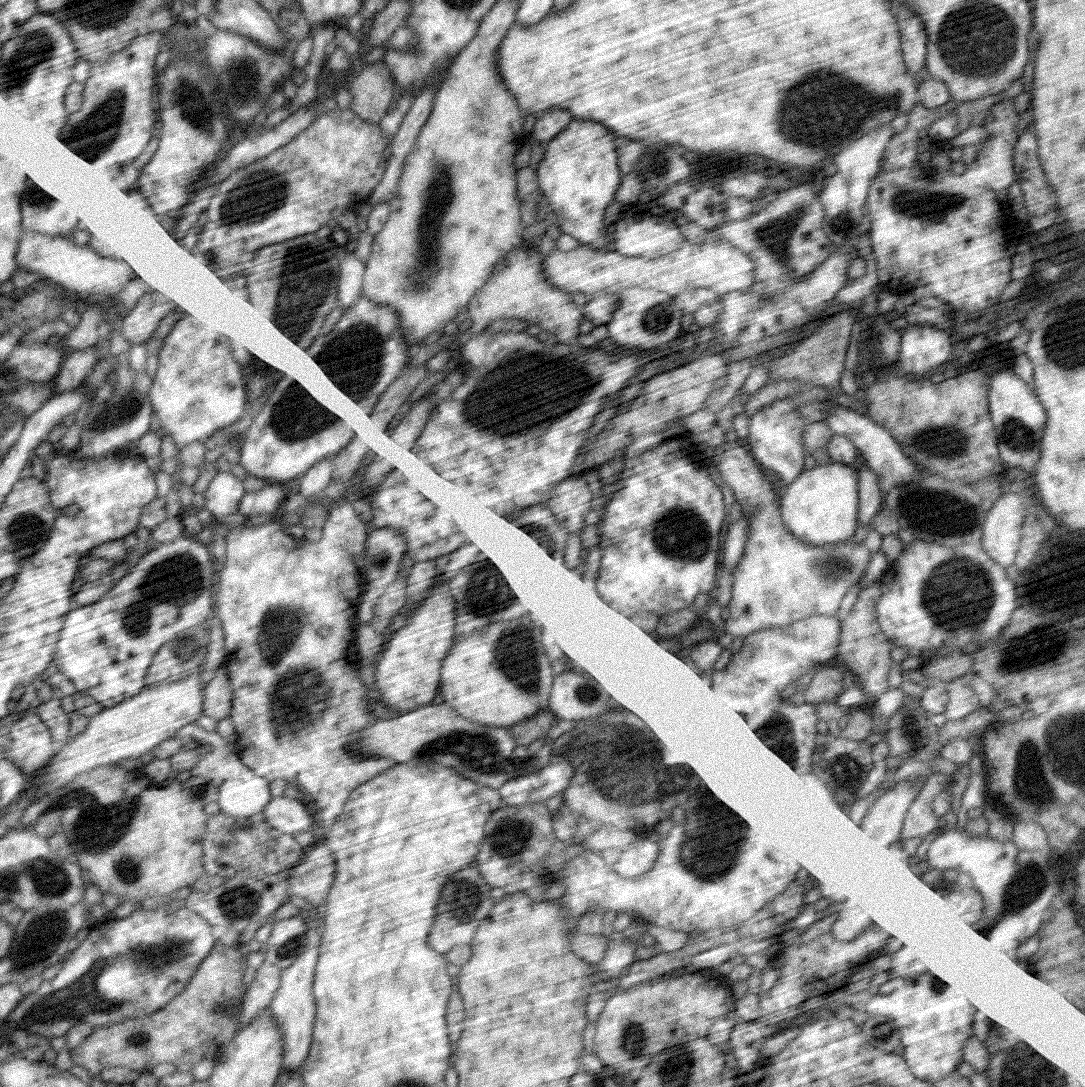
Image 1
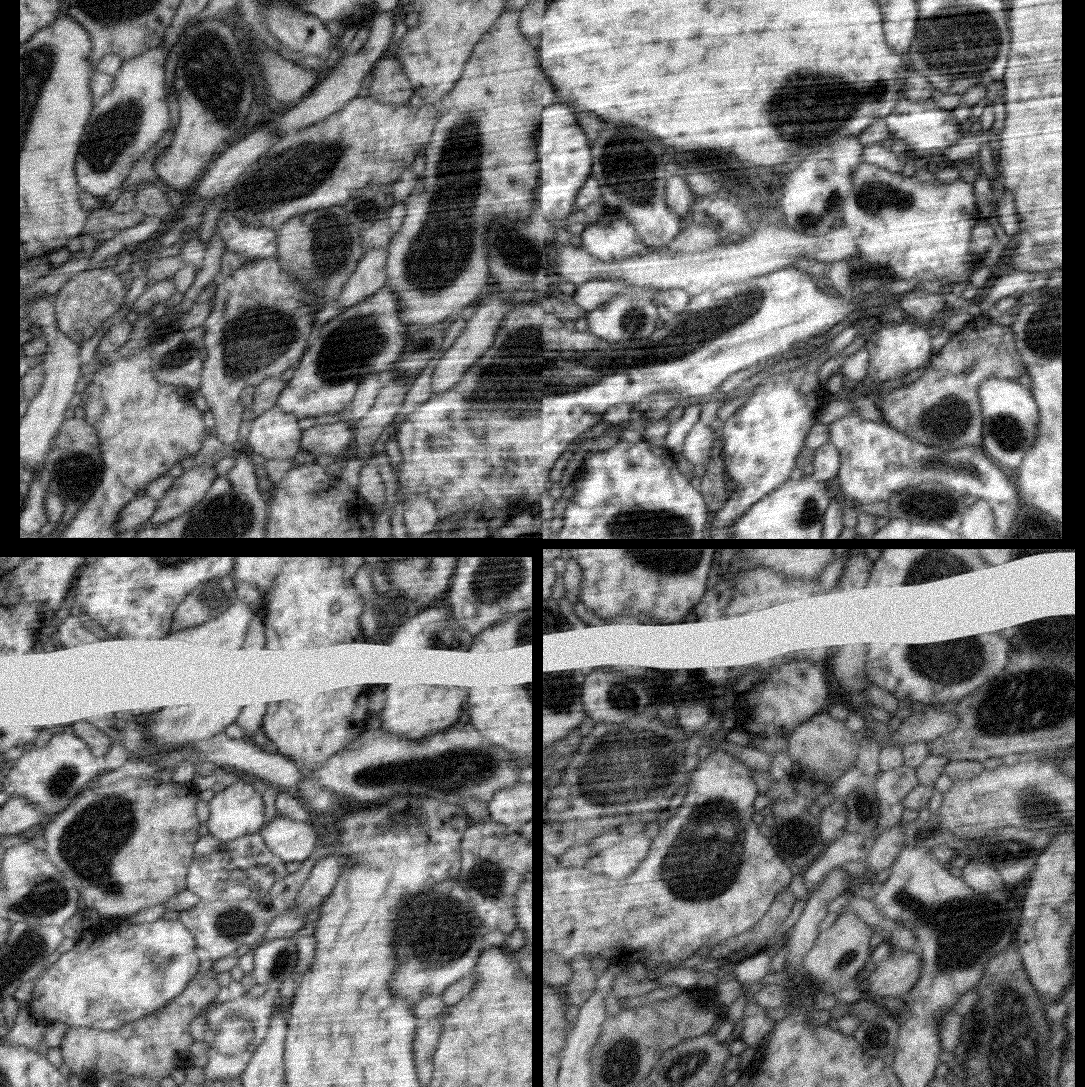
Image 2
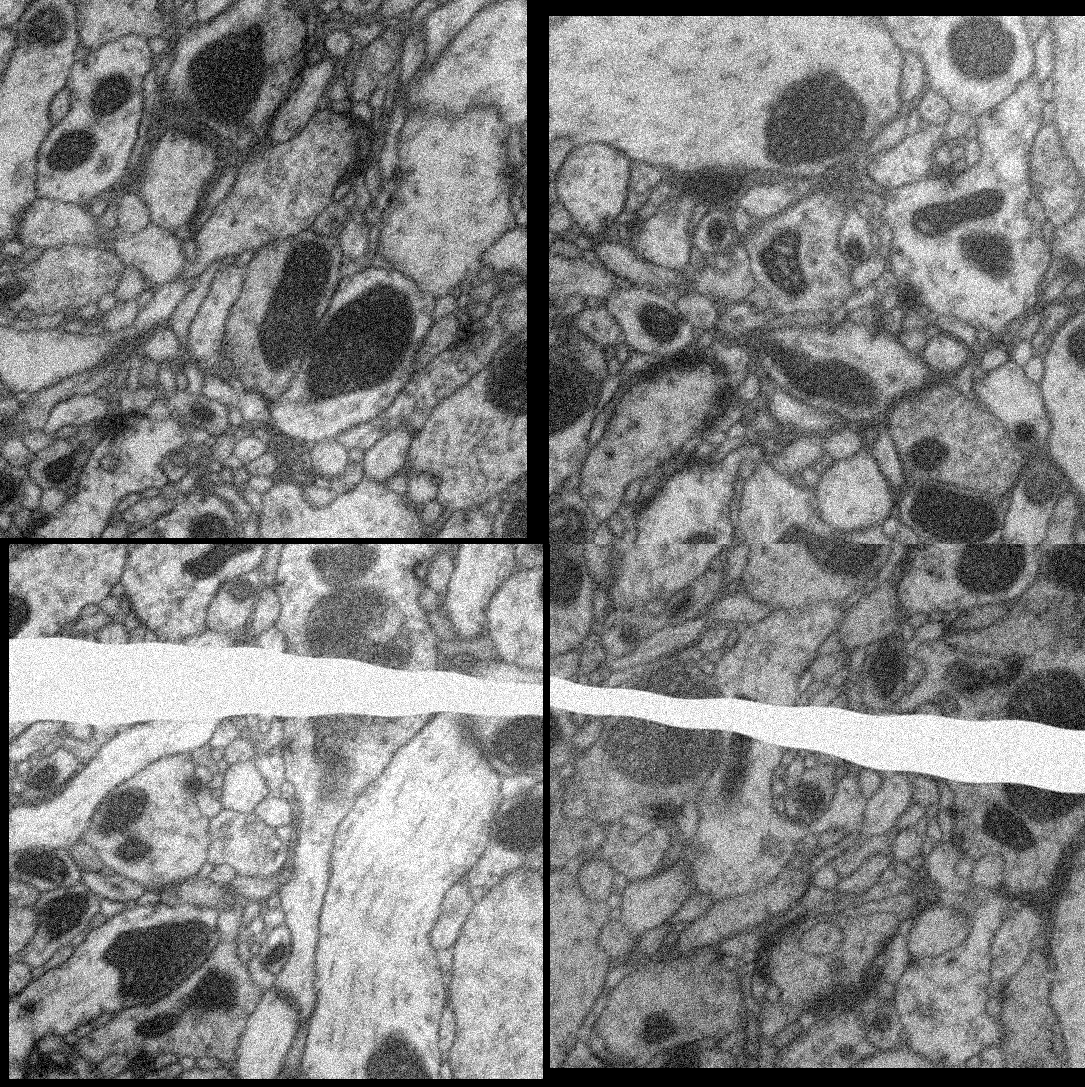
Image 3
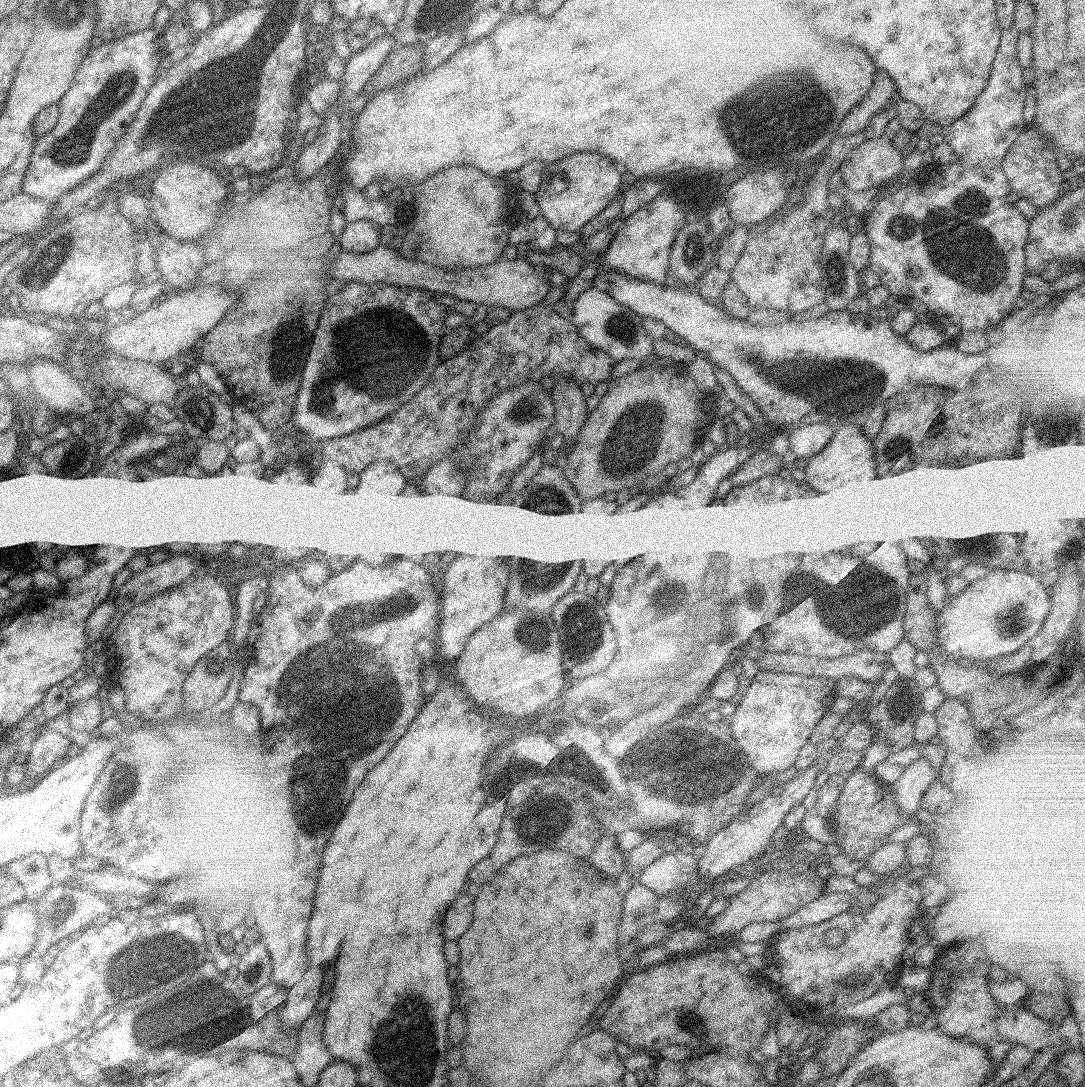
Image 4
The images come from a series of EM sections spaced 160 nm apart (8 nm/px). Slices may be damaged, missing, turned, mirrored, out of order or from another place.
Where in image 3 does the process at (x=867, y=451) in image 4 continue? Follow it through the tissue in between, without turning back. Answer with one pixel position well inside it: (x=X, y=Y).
(x=854, y=495)

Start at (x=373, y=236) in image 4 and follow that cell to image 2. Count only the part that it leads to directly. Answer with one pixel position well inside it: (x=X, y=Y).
(x=371, y=276)

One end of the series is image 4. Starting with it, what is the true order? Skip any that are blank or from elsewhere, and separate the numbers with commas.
4, 3, 1, 2

